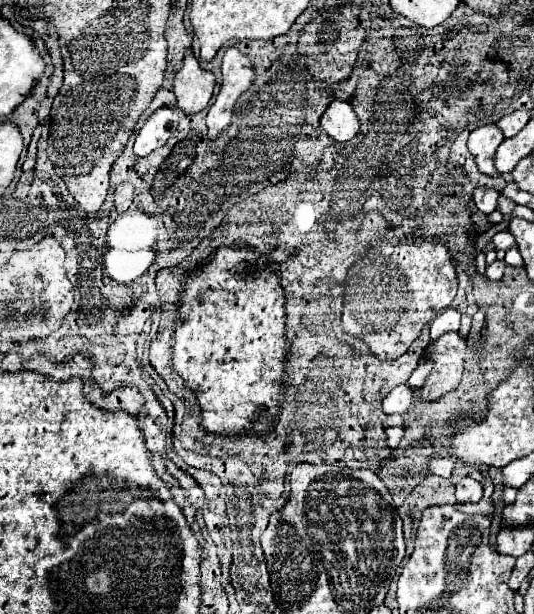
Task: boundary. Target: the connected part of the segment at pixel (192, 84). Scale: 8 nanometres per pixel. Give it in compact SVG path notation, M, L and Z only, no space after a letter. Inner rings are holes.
M188 54L184 58L184 66L180 68L180 72L176 74L176 80L174 80L178 108L190 116L198 114L210 102L214 84L216 84L214 74L202 70L198 60L192 54Z

